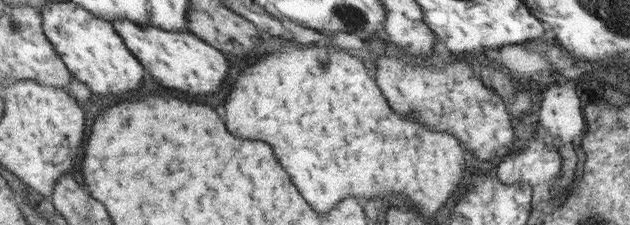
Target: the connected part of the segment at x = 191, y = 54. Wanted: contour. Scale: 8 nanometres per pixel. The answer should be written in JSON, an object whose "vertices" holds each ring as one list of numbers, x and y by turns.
{"vertices":[[127,17,117,19,114,26,140,61,153,72,153,76,157,76,169,88,189,94,215,94,229,78,229,58,189,29,171,31,157,26,142,26]]}

